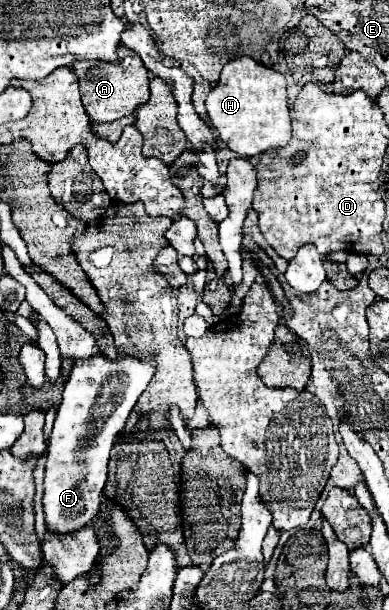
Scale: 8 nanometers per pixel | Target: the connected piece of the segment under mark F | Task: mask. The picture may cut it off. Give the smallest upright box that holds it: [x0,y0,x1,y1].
[42,356,154,534]

